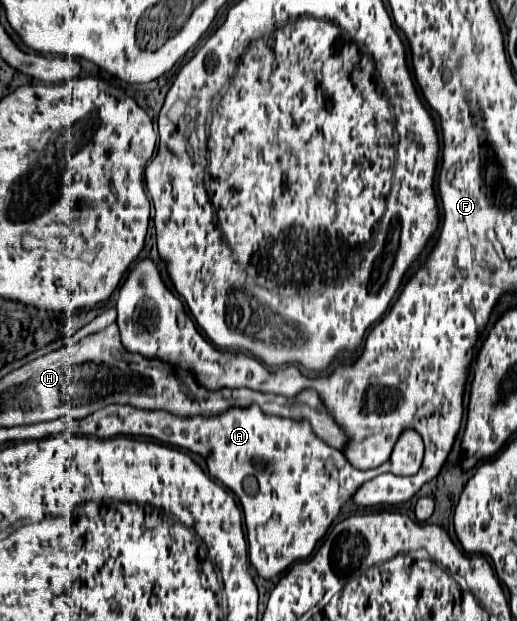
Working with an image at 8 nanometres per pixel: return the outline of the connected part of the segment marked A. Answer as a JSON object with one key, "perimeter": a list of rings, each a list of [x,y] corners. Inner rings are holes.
{"perimeter":[[[255,404],[247,410],[233,408],[211,418],[179,418],[161,410],[147,412],[131,406],[105,406],[83,420],[69,420],[67,430],[97,438],[113,438],[121,434],[149,436],[163,444],[201,454],[207,462],[209,474],[237,494],[245,512],[249,560],[257,574],[267,580],[285,572],[293,562],[311,556],[317,540],[323,538],[341,506],[363,482],[383,472],[399,476],[417,474],[423,460],[421,436],[415,430],[407,429],[400,435],[388,461],[375,470],[357,470],[339,450],[319,440],[309,422],[267,416]],[[247,476],[255,476],[259,484],[255,494],[243,490],[243,480]]]}

